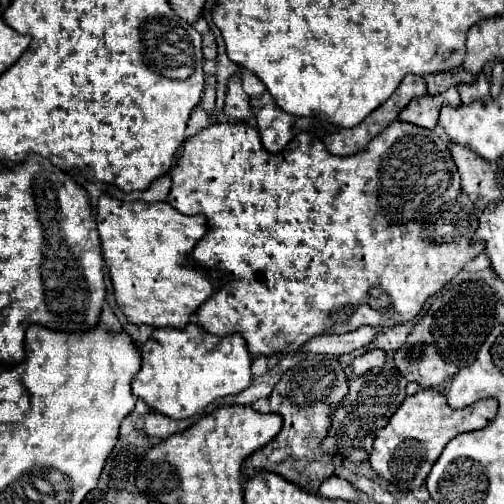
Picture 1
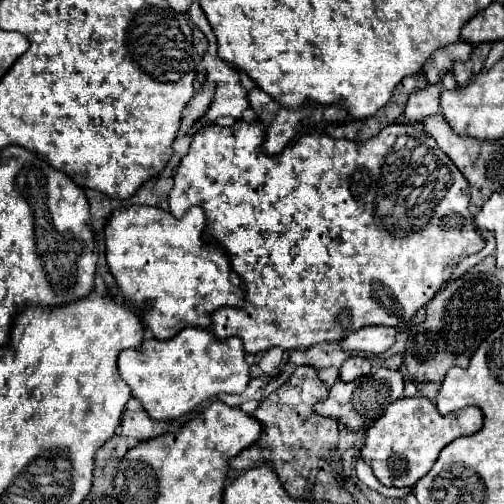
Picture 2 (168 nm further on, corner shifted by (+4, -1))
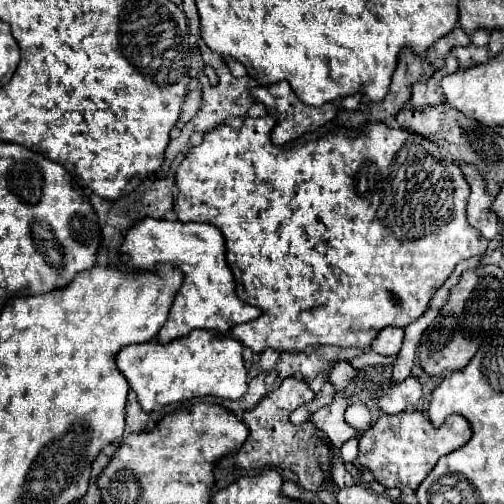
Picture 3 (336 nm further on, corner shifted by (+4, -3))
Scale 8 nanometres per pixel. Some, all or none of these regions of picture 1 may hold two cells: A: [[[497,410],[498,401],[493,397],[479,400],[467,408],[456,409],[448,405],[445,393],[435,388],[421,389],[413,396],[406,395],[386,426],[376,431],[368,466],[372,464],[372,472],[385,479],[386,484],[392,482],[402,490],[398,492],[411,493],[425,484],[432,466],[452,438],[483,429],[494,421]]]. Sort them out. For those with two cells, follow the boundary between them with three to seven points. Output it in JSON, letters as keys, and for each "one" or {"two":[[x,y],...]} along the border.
{"A":"one"}

